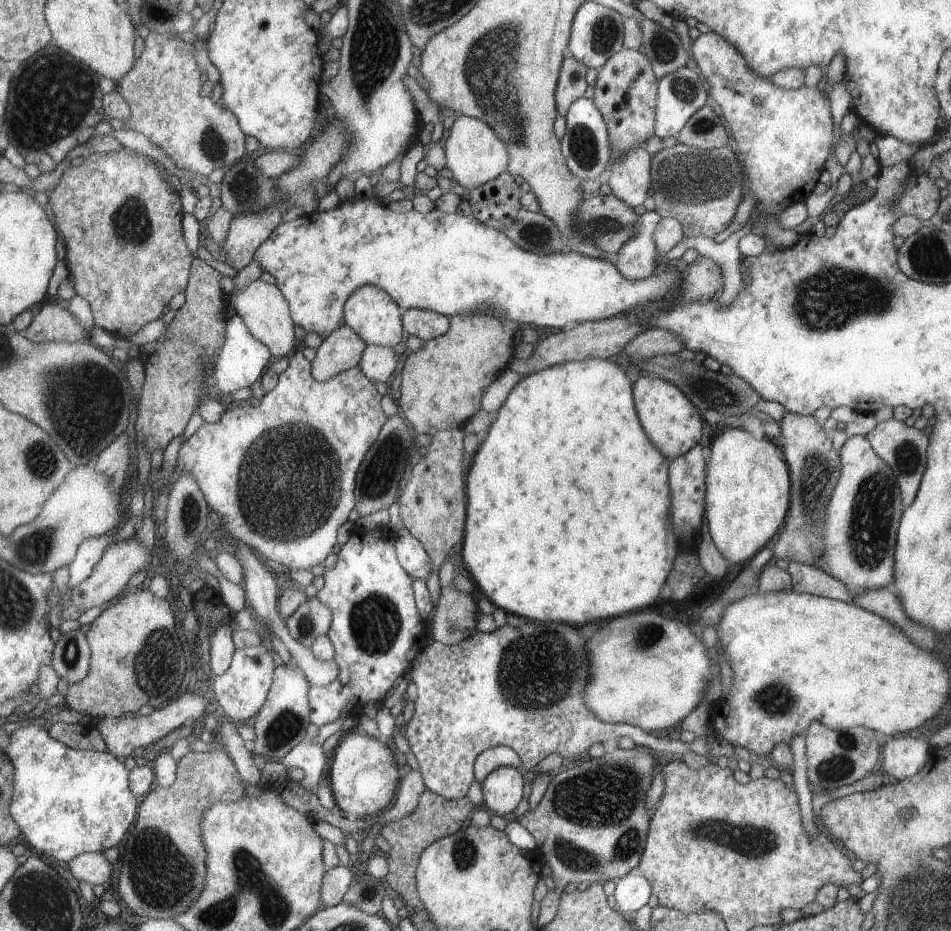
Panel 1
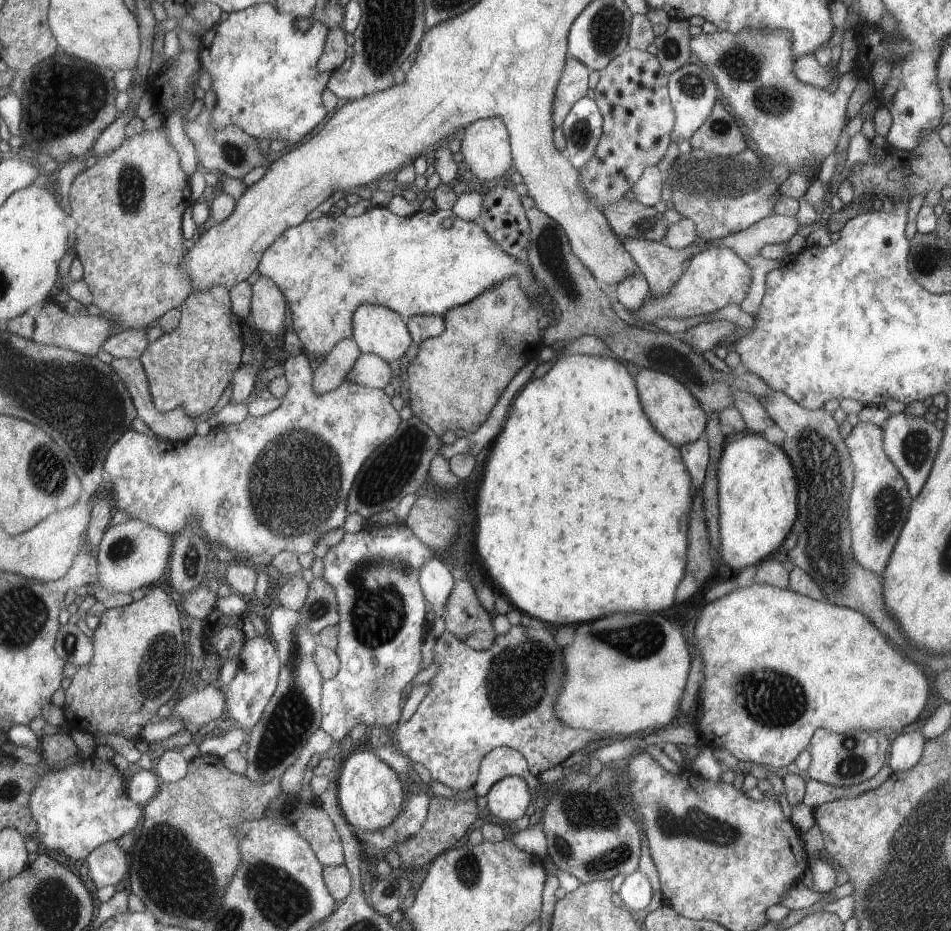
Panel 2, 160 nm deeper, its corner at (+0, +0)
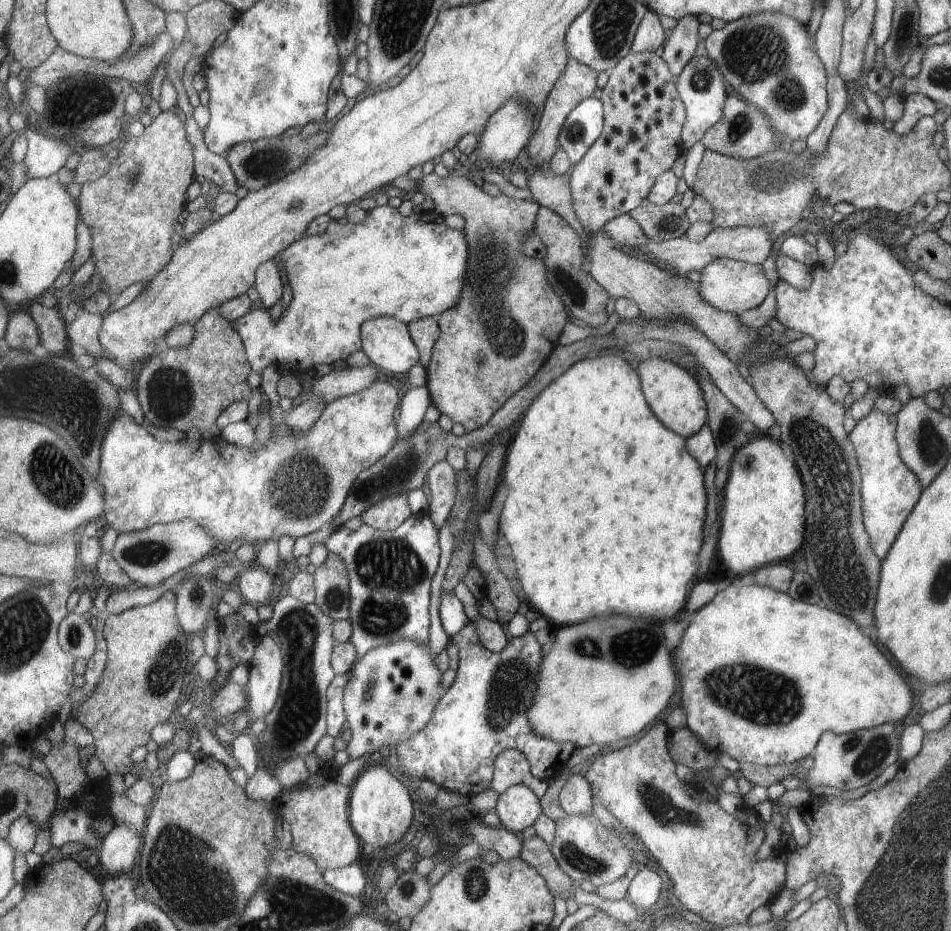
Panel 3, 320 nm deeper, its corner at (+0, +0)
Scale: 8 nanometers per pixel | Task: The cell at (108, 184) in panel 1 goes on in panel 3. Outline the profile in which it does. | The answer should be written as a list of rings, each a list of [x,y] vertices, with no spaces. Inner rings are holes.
[[[177,106],[167,109],[154,118],[153,122],[138,137],[125,139],[125,146],[113,160],[110,171],[96,181],[82,184],[78,198],[82,224],[94,238],[97,257],[97,273],[101,273],[109,294],[119,294],[135,282],[146,281],[147,285],[161,273],[174,257],[177,246],[173,244],[173,232],[179,231],[179,214],[188,203],[187,189],[195,181],[194,146],[185,130],[185,121],[177,115]]]

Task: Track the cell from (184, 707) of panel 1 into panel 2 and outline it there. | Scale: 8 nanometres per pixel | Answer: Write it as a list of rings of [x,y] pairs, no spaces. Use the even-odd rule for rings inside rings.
[[[207,685],[180,700],[170,716],[179,717],[186,726],[196,729],[210,720],[224,722],[225,706],[223,690]]]

